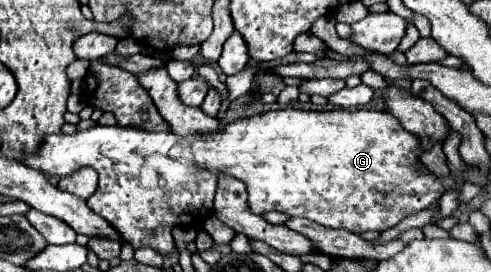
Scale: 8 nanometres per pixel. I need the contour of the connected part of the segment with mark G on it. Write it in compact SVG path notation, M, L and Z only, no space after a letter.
M278 109L250 119L238 119L218 133L200 133L200 137L178 137L172 131L152 133L134 127L104 127L96 125L74 135L48 135L42 149L26 155L24 163L46 175L70 175L82 167L94 167L100 175L96 193L86 201L88 207L110 221L122 239L134 249L152 247L160 255L174 249L170 231L182 223L180 215L196 215L200 221L210 209L216 193L218 175L228 173L238 177L248 187L248 205L252 213L280 211L292 217L306 217L314 223L348 229L352 233L386 231L400 223L404 217L418 213L436 203L446 191L456 187L454 179L436 177L418 167L420 139L406 131L398 117L386 111L354 109L354 111L300 111Z

